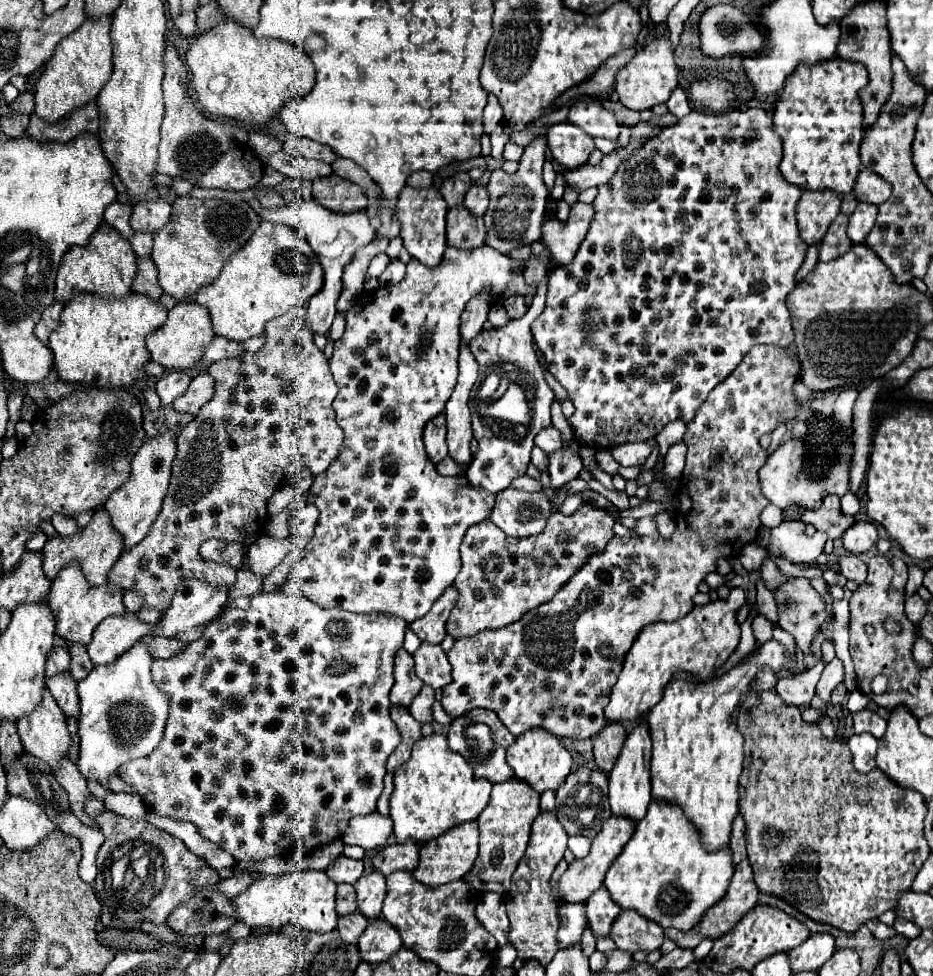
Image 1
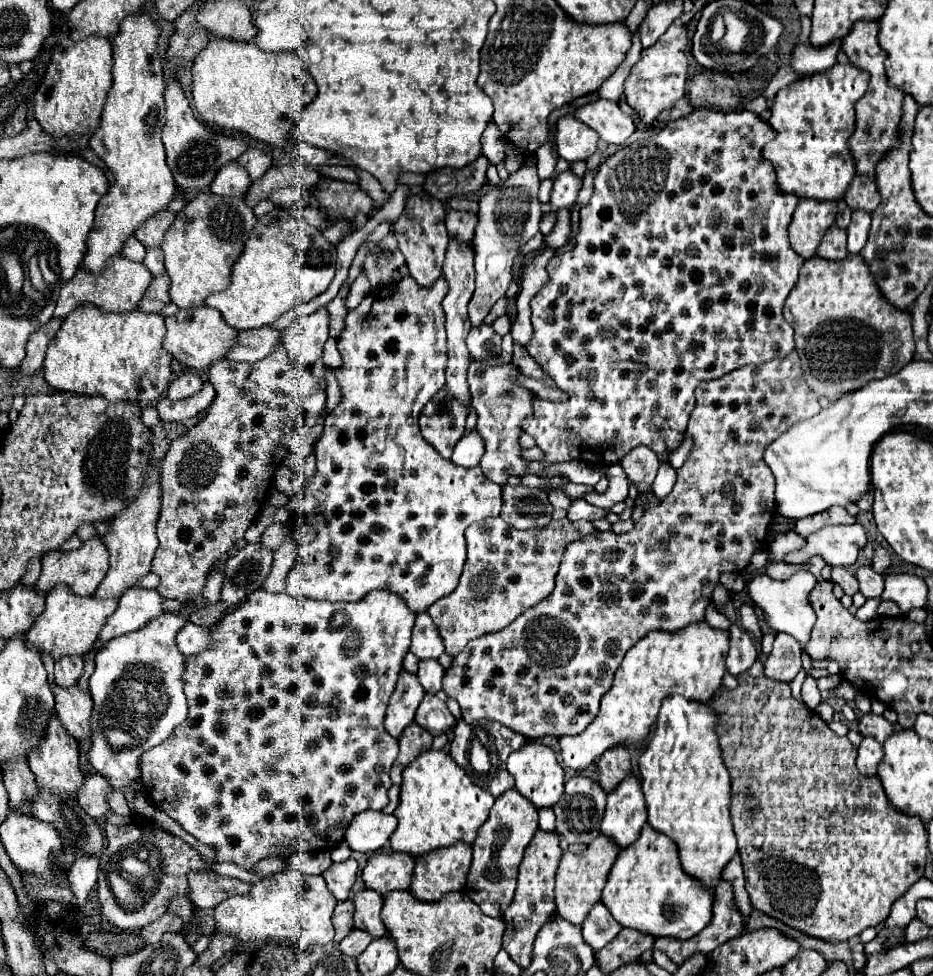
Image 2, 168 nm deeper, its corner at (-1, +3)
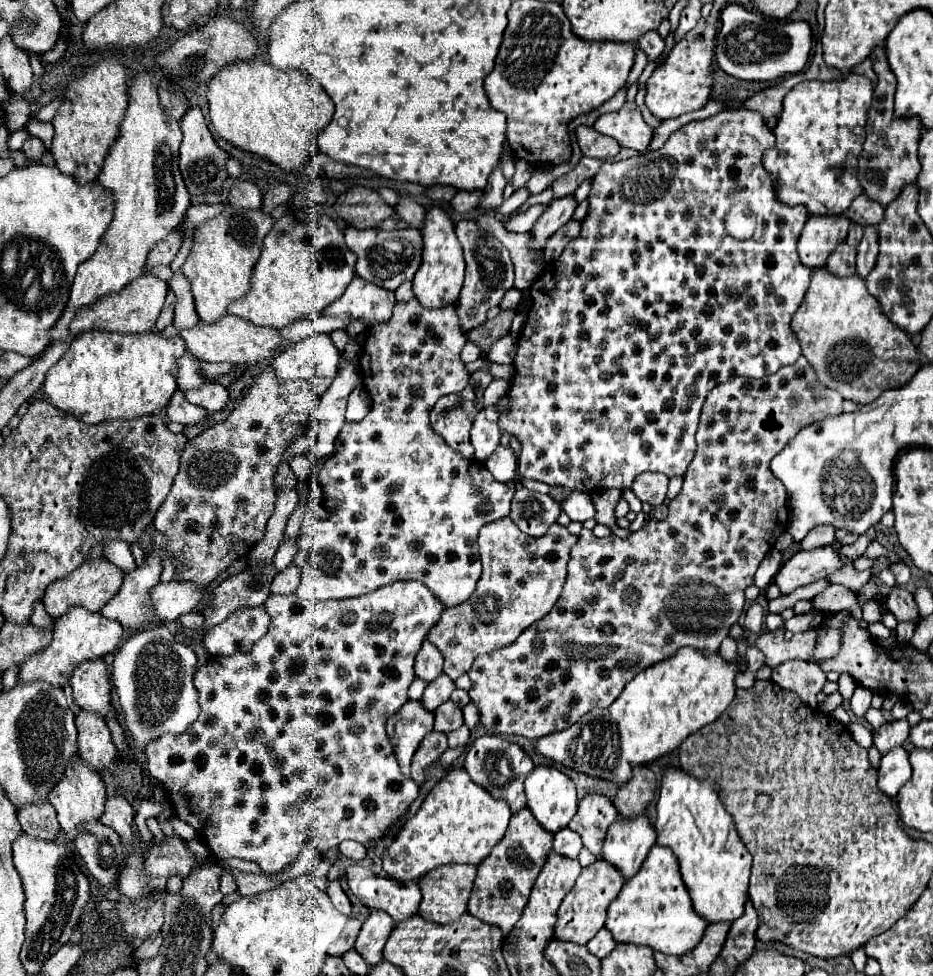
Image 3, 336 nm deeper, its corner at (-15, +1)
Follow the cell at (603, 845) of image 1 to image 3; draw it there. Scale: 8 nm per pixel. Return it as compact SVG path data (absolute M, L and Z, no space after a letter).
M597 860L589 868L583 868L573 890L565 896L565 900L559 906L553 938L563 940L563 942L587 944L603 928L605 918L607 918L607 906L617 898L621 886L623 886L623 878L619 870L615 870L605 860Z

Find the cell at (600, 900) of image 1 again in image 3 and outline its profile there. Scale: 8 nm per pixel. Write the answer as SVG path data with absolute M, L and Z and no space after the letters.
M603 928L587 942L587 950L589 950L591 954L595 954L599 960L603 960L613 948L615 948L613 936L609 934L609 930L603 930Z

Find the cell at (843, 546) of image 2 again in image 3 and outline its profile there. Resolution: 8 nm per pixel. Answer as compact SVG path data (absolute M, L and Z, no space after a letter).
M833 546L817 548L811 552L801 550L781 566L773 582L779 586L781 596L787 596L799 586L825 578L827 574L835 572L839 566L845 566L845 562L837 556Z

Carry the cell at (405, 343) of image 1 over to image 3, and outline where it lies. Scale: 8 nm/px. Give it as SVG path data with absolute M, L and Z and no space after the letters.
M415 298L409 302L399 302L395 304L393 316L389 322L385 324L373 324L361 354L361 378L365 382L365 388L373 400L373 408L367 414L365 420L361 422L345 422L343 430L337 436L335 442L335 452L323 462L321 470L315 476L315 484L319 488L319 494L313 494L313 512L311 516L307 516L301 522L301 534L297 540L297 554L293 558L293 564L301 570L301 584L297 588L297 596L311 600L311 602L319 602L319 600L343 600L343 598L355 598L355 596L363 596L367 592L373 592L379 586L385 584L393 584L397 580L417 580L423 582L425 586L429 586L435 596L445 604L445 606L457 606L463 604L475 590L475 584L481 576L481 558L479 558L479 548L477 548L477 534L479 528L487 522L499 520L509 516L509 506L511 506L511 498L513 498L513 488L505 486L503 482L497 482L491 472L481 464L481 462L473 462L473 460L465 460L461 454L457 454L455 450L451 450L445 440L431 428L429 424L429 412L435 406L435 402L451 392L459 392L467 386L469 382L469 374L465 372L465 364L459 358L461 348L465 346L467 338L465 334L459 330L457 324L457 316L455 316L455 306L445 306L439 310L427 310L423 308Z

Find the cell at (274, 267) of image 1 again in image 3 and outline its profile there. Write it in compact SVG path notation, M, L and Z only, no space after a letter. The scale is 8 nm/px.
M315 208L293 210L281 220L277 220L273 230L265 236L259 262L253 268L251 290L241 300L235 300L233 304L229 304L227 312L239 318L245 318L257 326L269 326L269 328L283 328L299 318L315 316L323 312L331 302L343 296L349 282L355 278L355 260L357 258L347 248L343 230L335 220L331 220L325 212Z

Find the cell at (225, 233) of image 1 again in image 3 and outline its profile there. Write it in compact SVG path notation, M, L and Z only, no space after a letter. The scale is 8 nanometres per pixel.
M227 204L227 208L205 222L195 232L195 244L183 264L183 274L191 284L195 296L195 310L199 318L207 324L215 324L227 314L227 306L249 292L249 278L253 266L261 254L261 244L267 232L273 226L273 218L263 214L261 210L235 208Z

